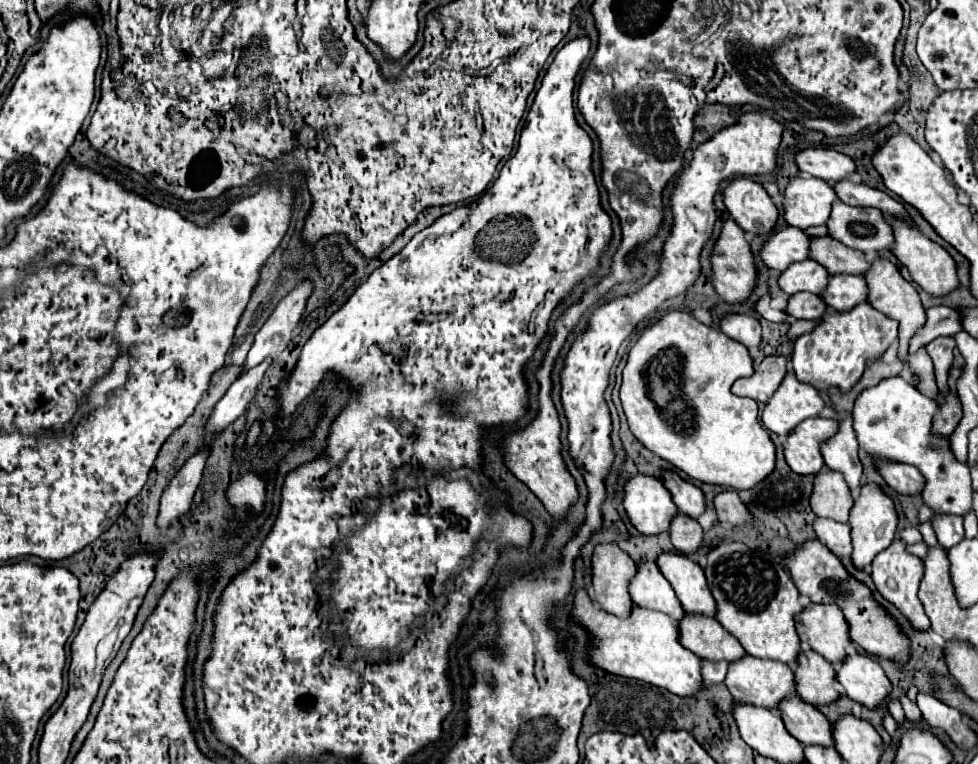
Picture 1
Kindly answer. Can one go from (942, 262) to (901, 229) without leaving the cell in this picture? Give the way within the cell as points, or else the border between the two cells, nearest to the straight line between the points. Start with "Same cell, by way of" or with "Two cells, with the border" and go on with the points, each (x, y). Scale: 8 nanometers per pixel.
Same cell, by way of (920, 258)

